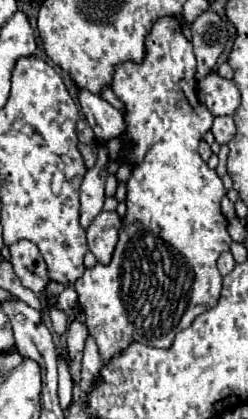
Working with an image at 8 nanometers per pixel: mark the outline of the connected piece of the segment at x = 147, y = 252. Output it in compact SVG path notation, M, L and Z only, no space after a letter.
M162 16L154 22L146 36L146 56L142 62L122 62L114 66L112 90L124 104L124 134L104 142L108 158L120 164L130 164L132 172L126 182L126 216L118 232L118 244L108 266L96 264L86 268L84 276L74 284L78 304L86 314L88 332L94 336L102 360L126 350L130 342L168 348L174 336L188 328L196 316L218 304L222 276L216 260L222 250L228 250L232 238L226 232L226 218L220 210L220 200L226 194L222 180L198 154L202 136L210 130L214 116L198 100L196 94L196 58L192 44L182 34L176 16Z

